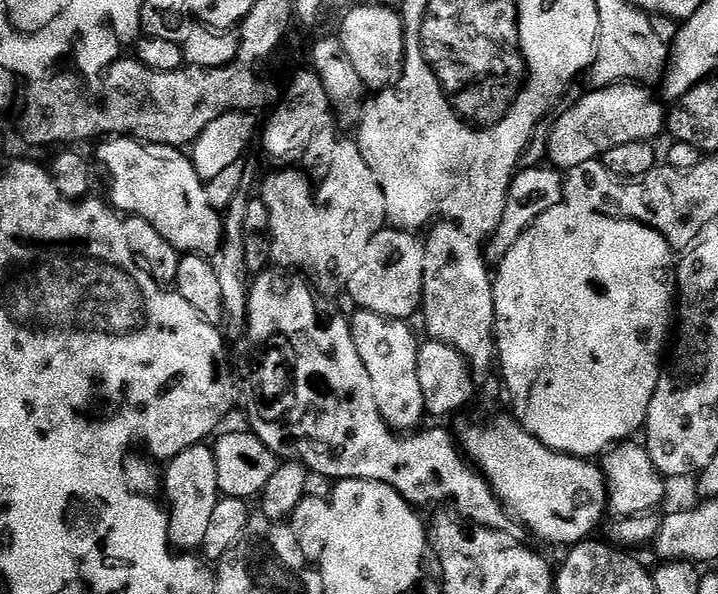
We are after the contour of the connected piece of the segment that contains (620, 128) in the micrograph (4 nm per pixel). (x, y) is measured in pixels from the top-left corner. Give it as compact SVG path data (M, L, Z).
M636 82L618 83L608 88L588 90L581 100L576 100L552 124L552 133L548 136L548 160L553 169L567 170L574 166L582 166L587 160L600 160L606 150L614 150L614 146L626 146L626 142L655 141L659 132L666 128L666 108L658 101L652 100L647 87Z

